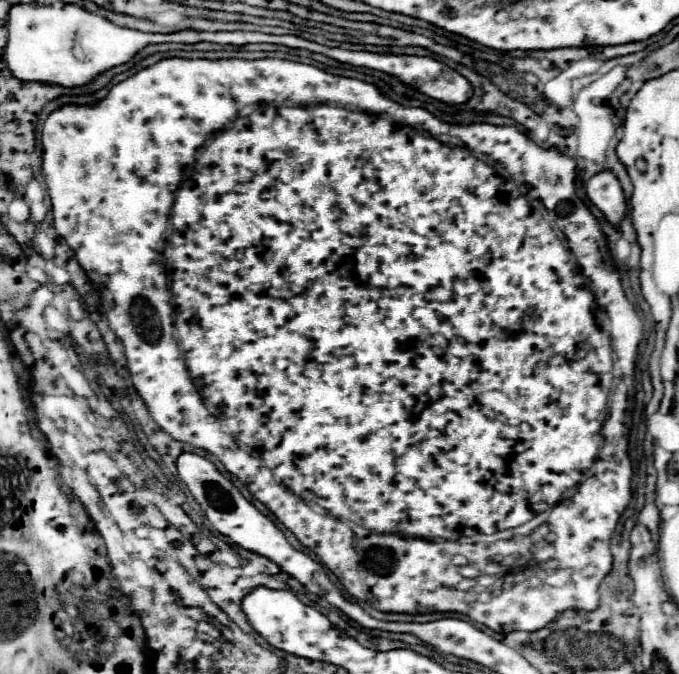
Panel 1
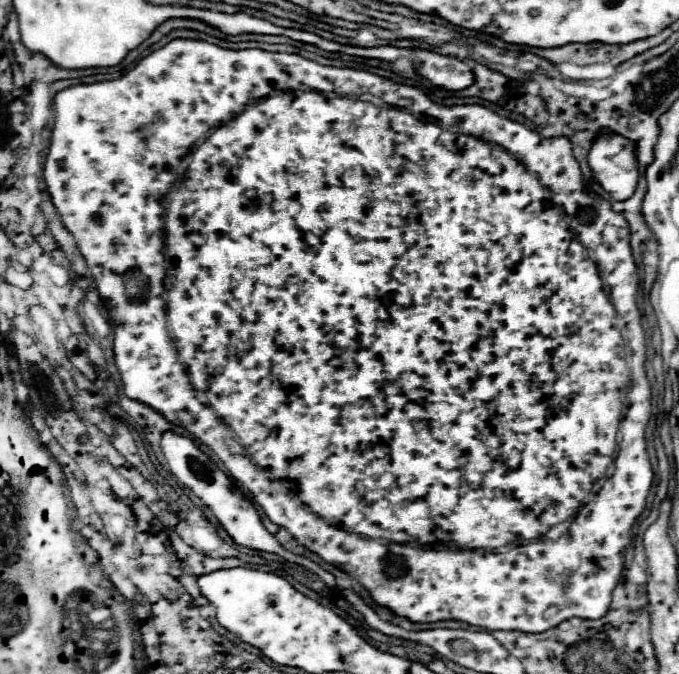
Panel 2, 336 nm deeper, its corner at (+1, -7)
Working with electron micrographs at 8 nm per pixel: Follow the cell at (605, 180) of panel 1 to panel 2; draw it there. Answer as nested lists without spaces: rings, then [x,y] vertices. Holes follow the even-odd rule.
[[[602,132],[598,134],[598,138],[594,138],[590,154],[588,154],[588,164],[596,180],[616,200],[630,198],[638,184],[638,164],[636,162],[630,168],[622,168],[612,160],[612,156],[616,156],[626,144],[628,140],[622,138],[622,134]]]

